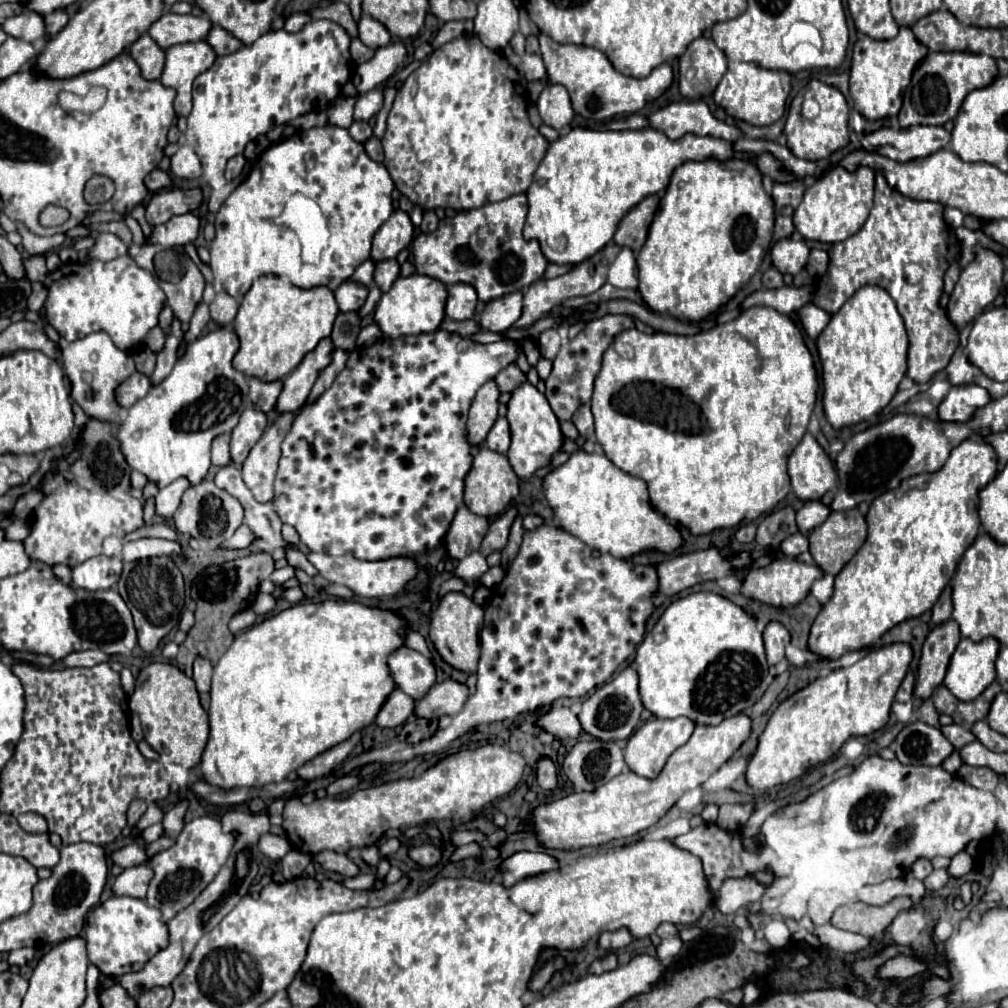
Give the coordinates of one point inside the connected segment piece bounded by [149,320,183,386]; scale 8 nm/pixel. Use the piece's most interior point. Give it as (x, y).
(166, 359)

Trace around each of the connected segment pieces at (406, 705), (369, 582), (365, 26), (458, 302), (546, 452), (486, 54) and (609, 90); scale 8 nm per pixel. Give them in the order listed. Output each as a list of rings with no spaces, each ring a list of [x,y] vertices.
[[[395,688],[387,696],[381,710],[377,712],[375,724],[381,728],[395,728],[413,714],[413,708],[415,708],[415,700],[411,696],[407,696],[405,692],[401,692],[399,688]]]
[[[307,554],[307,560],[317,568],[317,572],[327,578],[329,582],[349,586],[357,596],[365,598],[379,598],[379,596],[391,596],[405,588],[405,584],[417,574],[417,566],[411,558],[389,558],[389,560],[377,560],[377,562],[363,562],[347,556],[327,556],[327,554]]]
[[[361,16],[357,26],[359,26],[359,40],[373,50],[387,46],[391,42],[391,34],[387,32],[387,28],[381,22],[373,20],[371,16]]]
[[[453,284],[447,288],[449,298],[445,304],[445,314],[453,320],[469,320],[475,314],[477,292],[469,284]]]
[[[529,382],[517,386],[511,392],[511,398],[507,402],[507,420],[509,420],[509,428],[511,428],[511,446],[509,446],[507,458],[509,458],[515,474],[521,480],[529,482],[529,480],[533,480],[535,470],[549,466],[551,456],[555,452],[559,452],[559,448],[563,444],[563,432],[559,428],[559,420],[553,414],[547,398]]]
[[[475,36],[453,38],[437,48],[403,82],[387,116],[387,130],[381,140],[385,150],[383,164],[399,192],[423,210],[453,208],[457,212],[527,192],[549,142],[531,126],[527,111],[529,97],[515,92],[515,82],[509,62],[485,48]]]
[[[539,34],[539,44],[549,84],[565,86],[571,96],[573,110],[587,120],[605,122],[613,116],[635,114],[647,102],[659,98],[673,82],[673,70],[669,64],[661,64],[647,78],[631,78],[619,74],[607,60],[607,56],[597,48],[587,48],[577,44],[555,44],[545,34]]]

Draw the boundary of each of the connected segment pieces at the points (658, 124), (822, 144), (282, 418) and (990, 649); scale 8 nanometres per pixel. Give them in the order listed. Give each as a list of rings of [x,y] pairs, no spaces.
[[[703,100],[673,102],[651,114],[647,120],[649,120],[649,128],[657,128],[659,132],[665,132],[669,140],[679,140],[685,134],[715,136],[725,140],[737,140],[741,136],[737,126],[727,126],[725,122],[713,118],[709,106]]]
[[[811,80],[807,86],[799,90],[799,94],[793,98],[785,122],[785,136],[787,136],[787,148],[803,160],[825,160],[833,152],[845,148],[849,144],[849,128],[847,128],[847,116],[849,106],[845,96],[819,80]]]
[[[299,410],[279,414],[279,418],[263,432],[259,442],[251,448],[249,456],[241,464],[243,482],[253,492],[257,502],[273,500],[273,480],[281,458],[281,442],[297,414]]]
[[[963,638],[951,656],[943,686],[951,690],[957,700],[975,700],[995,680],[995,658],[999,652],[995,638],[973,642]]]

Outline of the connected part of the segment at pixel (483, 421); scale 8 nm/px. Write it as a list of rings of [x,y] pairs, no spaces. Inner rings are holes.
[[[489,380],[479,388],[469,408],[467,440],[471,446],[481,446],[485,442],[491,426],[497,420],[497,408],[499,408],[499,388],[495,380]]]

